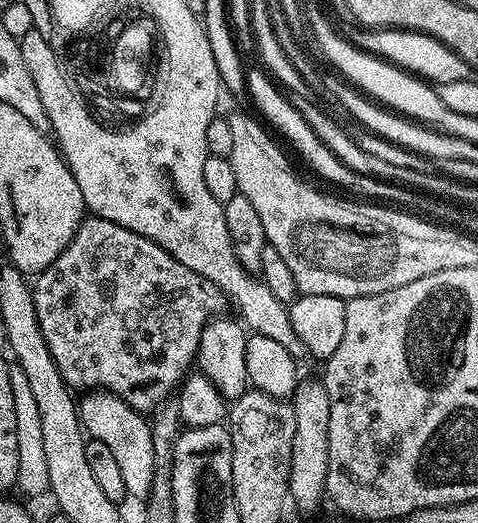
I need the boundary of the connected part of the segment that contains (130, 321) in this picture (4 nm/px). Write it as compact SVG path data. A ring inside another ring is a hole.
M87 217L80 223L73 241L69 241L61 257L57 257L53 265L49 265L34 276L33 305L37 311L41 337L45 337L45 345L49 345L49 353L69 388L79 393L91 393L98 389L100 392L123 399L137 412L151 413L178 388L188 372L192 370L195 355L199 352L201 333L205 329L207 320L222 312L219 310L223 305L225 307L225 296L217 285L213 285L208 279L202 279L197 273L193 273L193 269L185 269L185 265L181 265L169 253L165 253L161 245L149 241L149 237L141 237L141 233L133 233L113 221Z

